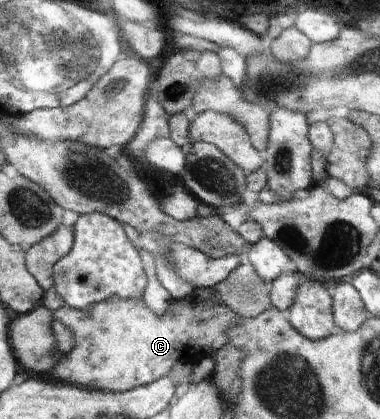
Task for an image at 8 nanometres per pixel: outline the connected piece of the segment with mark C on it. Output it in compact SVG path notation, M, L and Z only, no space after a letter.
M112 296L95 303L87 309L74 309L62 306L53 312L53 320L61 321L75 336L71 351L62 354L61 362L50 374L43 378L71 383L87 390L124 393L135 387L148 385L161 377L167 377L177 363L195 365L201 359L209 357L230 342L228 327L236 320L234 313L225 303L215 303L213 299L200 299L186 296L184 299L171 299L162 316L153 313L142 300L124 299Z

